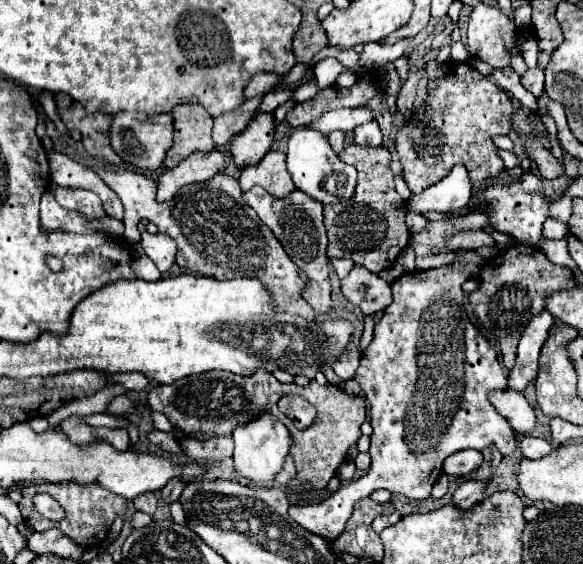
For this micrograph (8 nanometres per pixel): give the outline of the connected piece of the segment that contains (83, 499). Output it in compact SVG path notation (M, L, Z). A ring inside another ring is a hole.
M95 481L93 483L59 483L59 485L55 485L55 483L33 483L33 485L23 487L21 495L23 495L23 499L19 501L19 509L21 509L27 525L37 529L39 533L57 527L73 543L77 543L81 547L99 547L97 543L101 543L105 539L105 535L107 535L109 527L113 525L115 517L127 515L127 499L123 499L123 497L119 497L119 495L107 491L107 489L101 489L101 485L95 483ZM35 493L49 493L51 497L55 497L65 511L65 519L49 521L45 517L39 517L39 513L35 511L35 505L33 505Z

